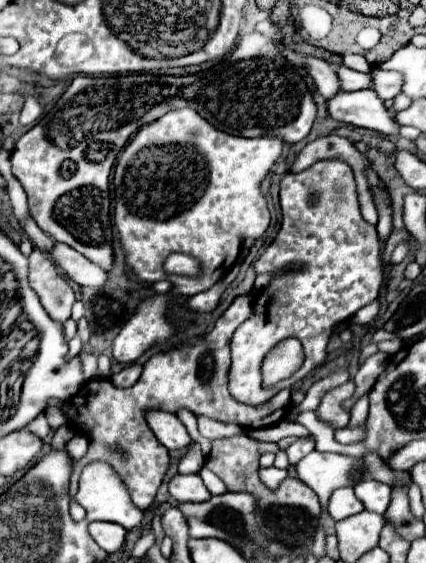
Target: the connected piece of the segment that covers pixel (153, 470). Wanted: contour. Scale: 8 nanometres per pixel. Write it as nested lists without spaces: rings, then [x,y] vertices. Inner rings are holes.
[[[241,295],[217,319],[211,333],[189,339],[177,349],[153,355],[145,363],[143,373],[133,387],[117,389],[109,379],[101,379],[101,377],[91,379],[81,387],[81,391],[69,401],[77,409],[77,421],[73,421],[71,427],[89,439],[89,451],[85,453],[85,457],[75,461],[73,465],[71,495],[77,493],[77,479],[81,475],[81,469],[89,461],[109,461],[117,469],[117,473],[123,477],[129,489],[131,501],[139,509],[145,511],[153,503],[157,489],[163,483],[165,473],[171,465],[171,457],[165,445],[157,441],[157,437],[153,435],[151,427],[145,421],[145,413],[151,409],[161,409],[169,413],[177,413],[179,409],[189,409],[193,415],[205,415],[221,423],[237,423],[245,429],[271,427],[285,417],[289,409],[287,389],[277,393],[271,401],[259,407],[235,401],[227,389],[227,371],[231,365],[229,341],[235,329],[249,315],[253,315],[251,297]]]

